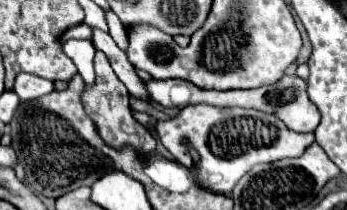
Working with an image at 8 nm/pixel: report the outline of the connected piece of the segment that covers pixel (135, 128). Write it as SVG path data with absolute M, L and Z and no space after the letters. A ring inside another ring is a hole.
M96 51L96 59L94 59L94 67L96 67L96 81L94 85L84 85L82 91L82 105L86 115L94 121L100 137L112 145L112 147L122 147L126 143L130 143L136 153L140 155L140 159L144 161L146 155L150 155L156 147L156 139L150 135L150 131L146 127L142 127L130 113L130 105L128 105L128 91L126 87L122 87L120 79L114 75L114 71L110 71L110 63L106 59L106 55L102 55L102 51Z

